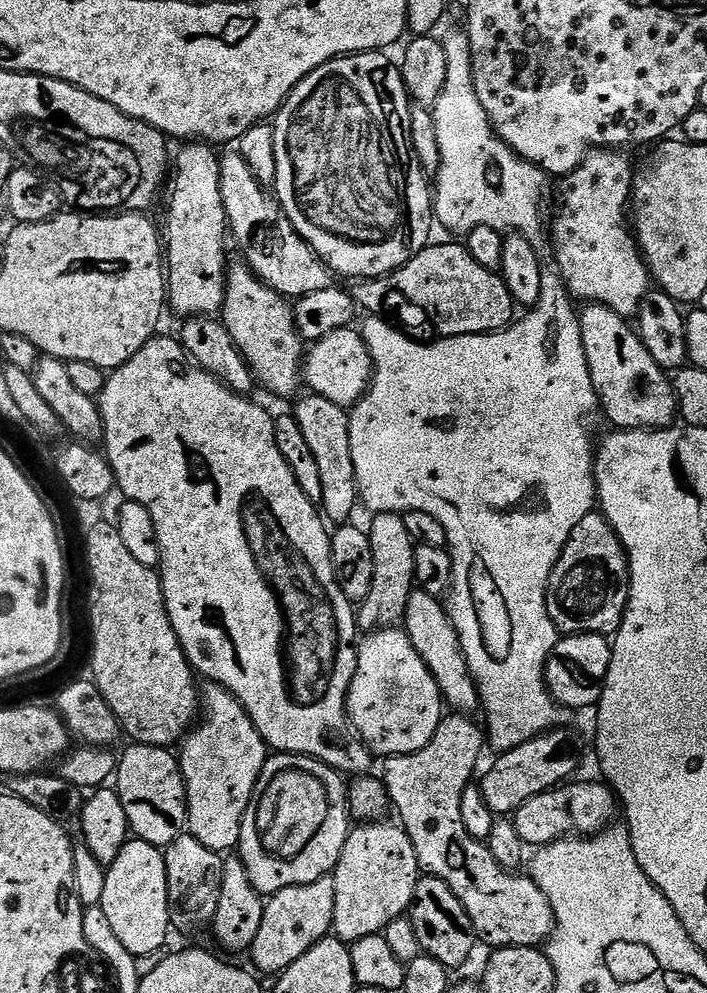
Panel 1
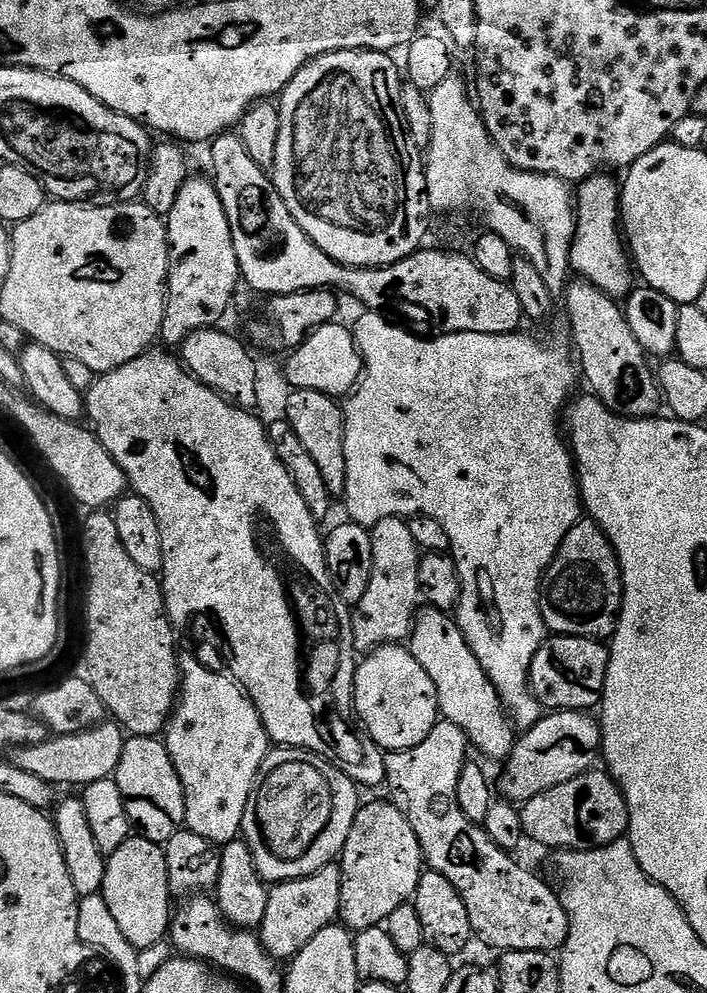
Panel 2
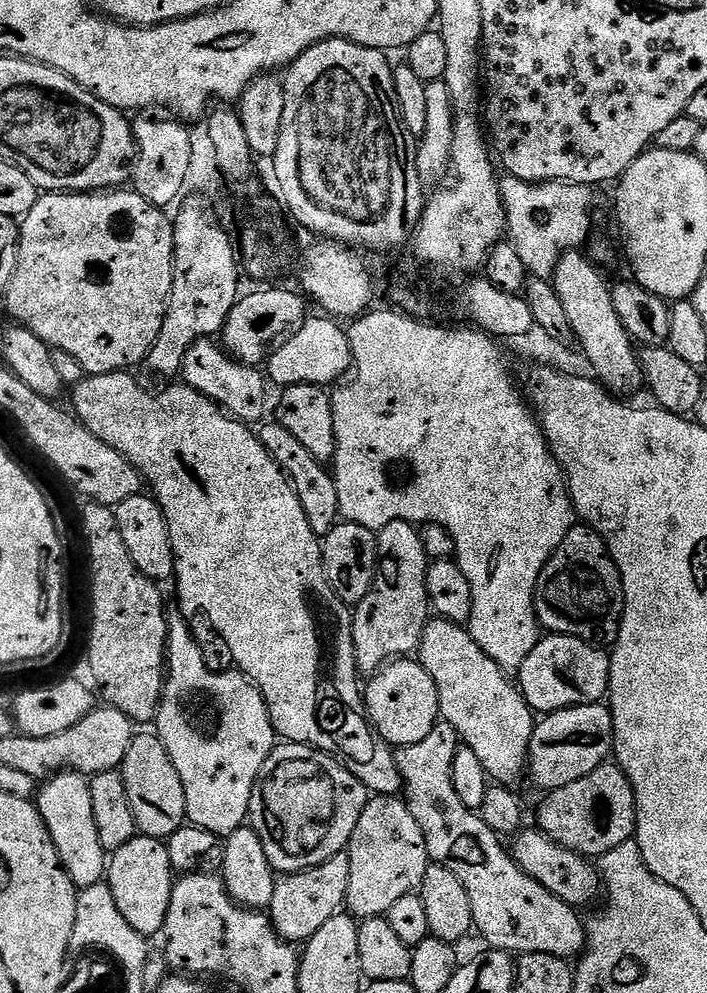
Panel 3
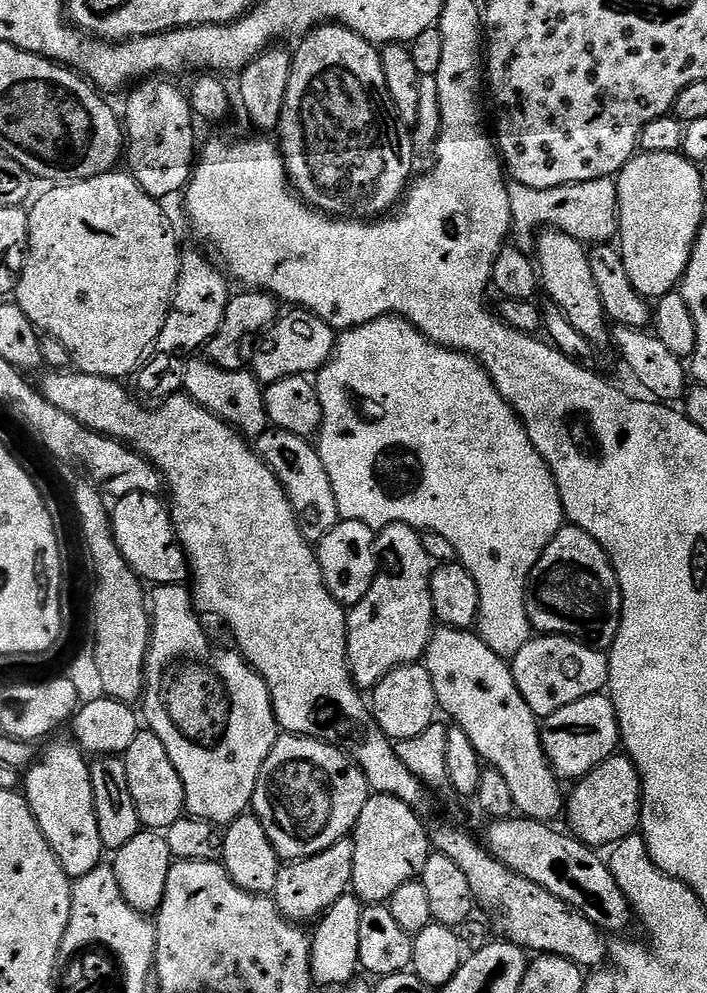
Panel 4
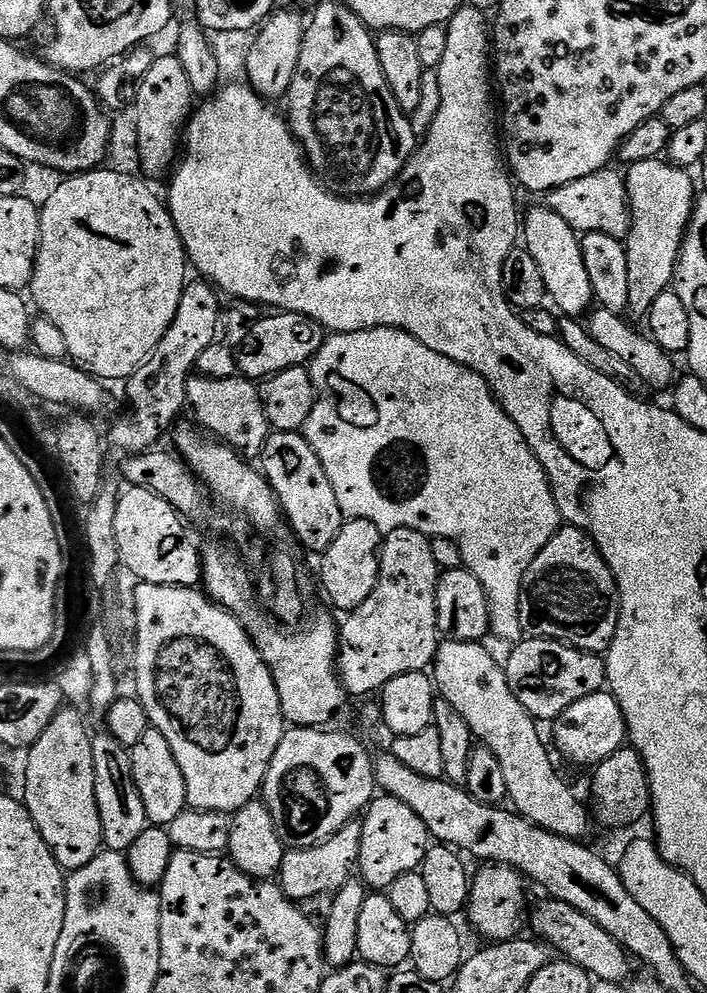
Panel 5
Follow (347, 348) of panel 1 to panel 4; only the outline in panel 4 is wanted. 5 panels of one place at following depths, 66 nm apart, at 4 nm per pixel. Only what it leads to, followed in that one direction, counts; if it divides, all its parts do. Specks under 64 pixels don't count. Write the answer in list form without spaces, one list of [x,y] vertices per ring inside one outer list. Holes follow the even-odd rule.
[[[288,310],[267,329],[264,338],[252,356],[250,371],[261,384],[267,386],[282,378],[319,372],[332,357],[338,336],[325,320],[313,316],[311,312]]]

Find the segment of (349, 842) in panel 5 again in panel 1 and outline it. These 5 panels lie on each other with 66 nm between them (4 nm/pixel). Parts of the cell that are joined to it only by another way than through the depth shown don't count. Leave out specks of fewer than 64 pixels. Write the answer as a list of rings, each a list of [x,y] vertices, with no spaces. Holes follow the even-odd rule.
[[[323,876],[318,878],[318,882],[310,882],[306,886],[290,886],[286,890],[278,890],[267,897],[264,905],[262,926],[250,949],[251,967],[257,973],[285,972],[294,962],[298,962],[298,958],[302,958],[302,954],[306,954],[306,950],[310,950],[310,946],[332,932],[333,918],[334,882],[331,876]]]

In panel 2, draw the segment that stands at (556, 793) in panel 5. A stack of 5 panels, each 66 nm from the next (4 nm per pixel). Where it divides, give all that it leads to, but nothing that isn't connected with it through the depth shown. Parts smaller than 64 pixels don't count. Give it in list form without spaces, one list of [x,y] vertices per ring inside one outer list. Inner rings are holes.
[[[421,607],[416,613],[416,623],[412,625],[410,650],[414,658],[418,658],[418,666],[422,666],[422,670],[430,674],[430,682],[434,682],[440,716],[464,731],[475,751],[477,748],[482,755],[497,762],[507,760],[518,739],[517,729],[455,619],[439,608]]]

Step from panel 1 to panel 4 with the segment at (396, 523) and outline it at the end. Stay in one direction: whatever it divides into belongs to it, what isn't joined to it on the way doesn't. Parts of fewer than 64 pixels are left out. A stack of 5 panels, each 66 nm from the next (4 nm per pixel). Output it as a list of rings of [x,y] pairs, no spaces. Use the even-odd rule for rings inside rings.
[[[387,524],[376,532],[376,577],[362,602],[351,605],[348,612],[348,668],[357,688],[371,690],[395,668],[423,661],[424,651],[434,631],[434,613],[430,582],[434,562],[422,546],[422,535],[409,524]]]

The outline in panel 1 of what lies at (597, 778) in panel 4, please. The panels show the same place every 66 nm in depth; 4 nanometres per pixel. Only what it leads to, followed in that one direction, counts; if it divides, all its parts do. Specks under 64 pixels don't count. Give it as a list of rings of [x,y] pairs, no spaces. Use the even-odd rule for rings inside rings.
[[[568,782],[561,787],[551,788],[548,792],[530,798],[530,802],[522,802],[522,806],[518,806],[511,821],[518,830],[518,838],[522,838],[525,846],[552,844],[556,840],[563,840],[573,834],[580,838],[591,838],[617,819],[616,793],[608,787],[607,783],[572,783],[576,782]]]

